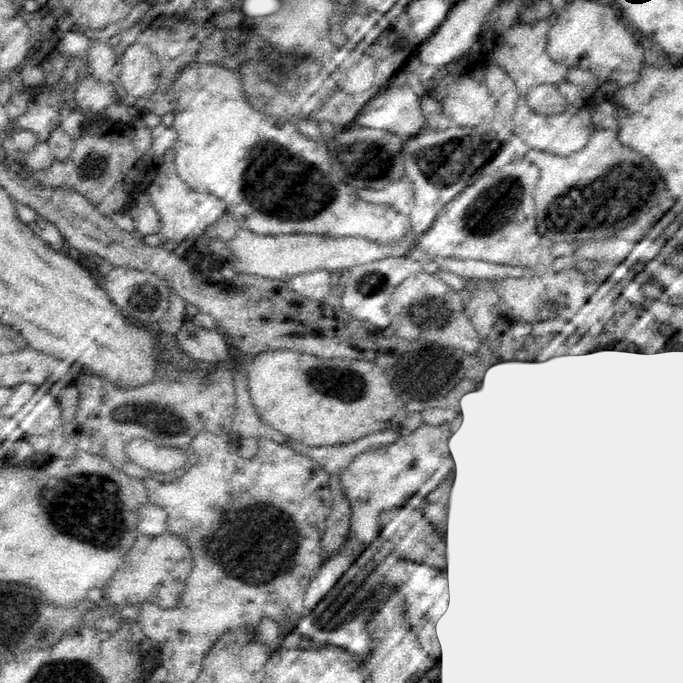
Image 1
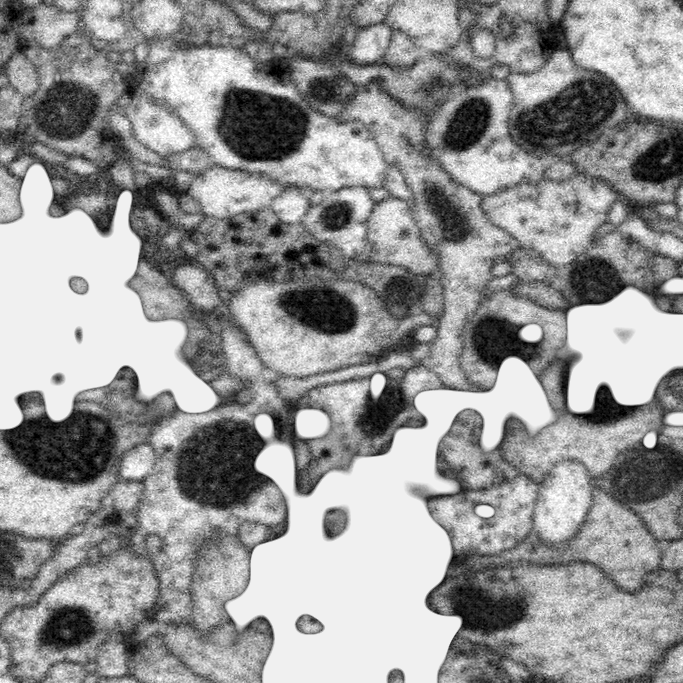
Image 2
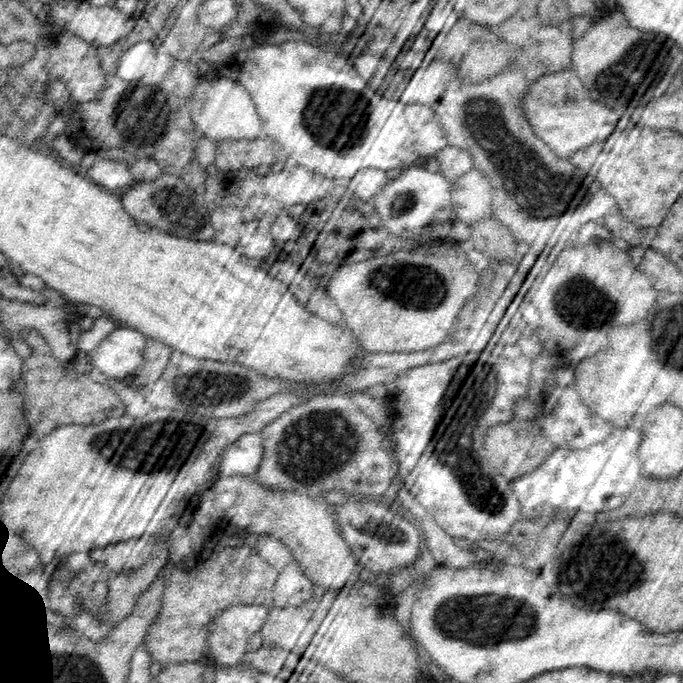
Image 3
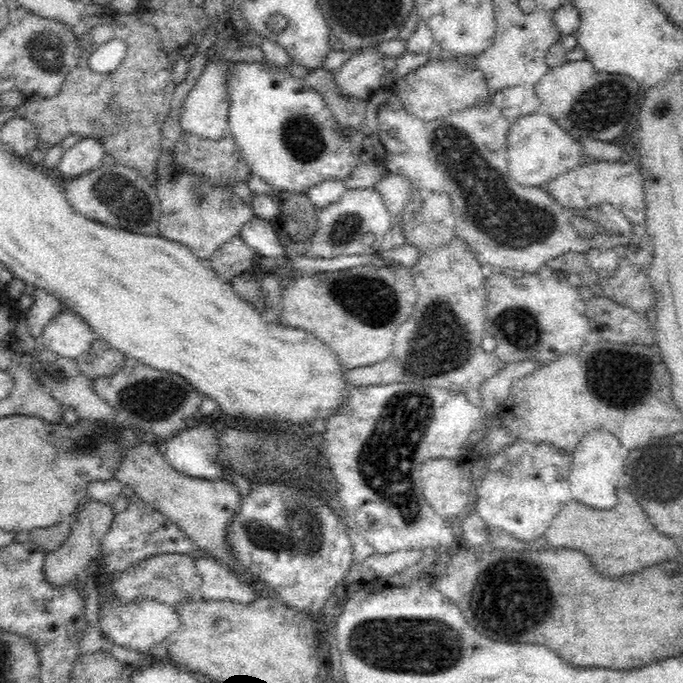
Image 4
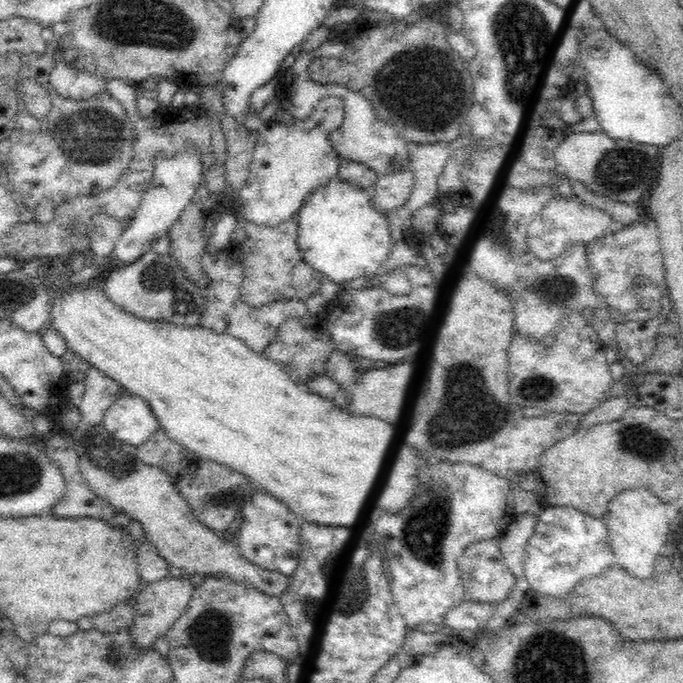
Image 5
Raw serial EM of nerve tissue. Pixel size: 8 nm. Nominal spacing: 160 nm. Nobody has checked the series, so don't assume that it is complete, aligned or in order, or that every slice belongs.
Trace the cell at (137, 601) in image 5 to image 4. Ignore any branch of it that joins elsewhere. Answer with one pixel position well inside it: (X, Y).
(67, 565)

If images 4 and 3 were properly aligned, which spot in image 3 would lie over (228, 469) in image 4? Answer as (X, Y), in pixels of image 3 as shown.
(292, 459)

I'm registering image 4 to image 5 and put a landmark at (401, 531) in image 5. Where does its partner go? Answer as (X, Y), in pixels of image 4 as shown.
(365, 455)

